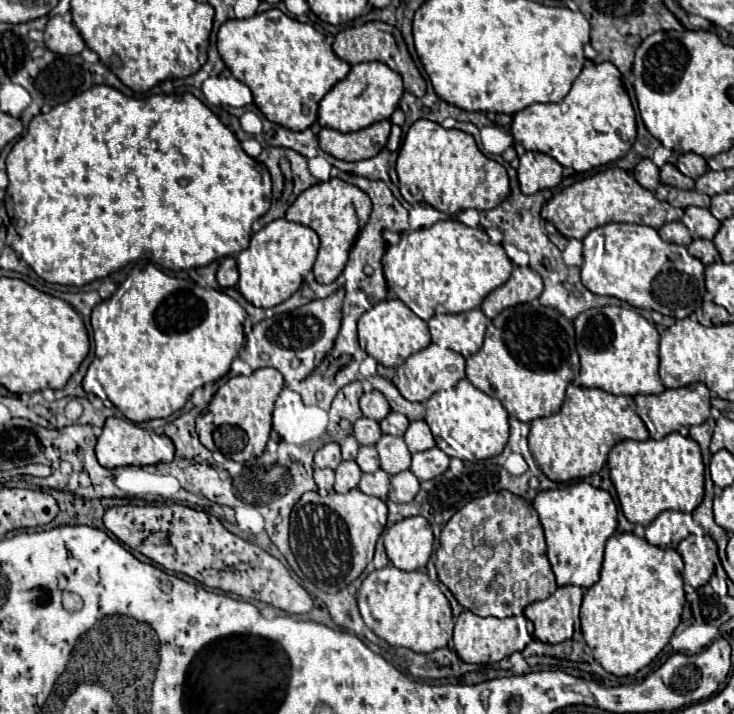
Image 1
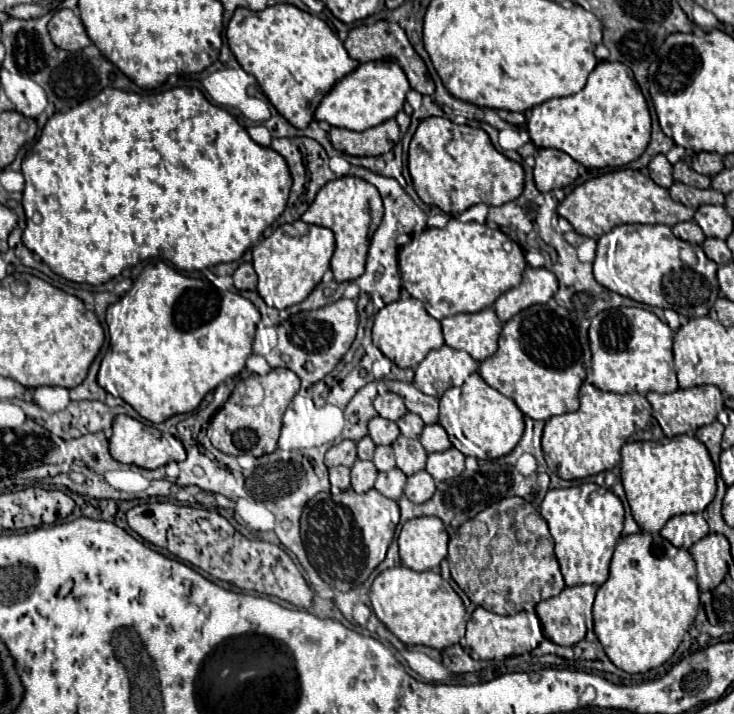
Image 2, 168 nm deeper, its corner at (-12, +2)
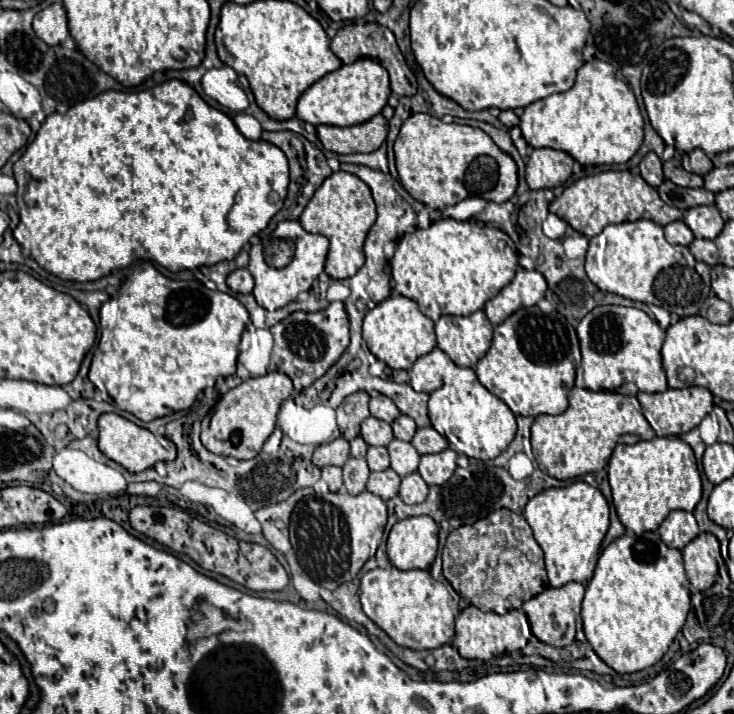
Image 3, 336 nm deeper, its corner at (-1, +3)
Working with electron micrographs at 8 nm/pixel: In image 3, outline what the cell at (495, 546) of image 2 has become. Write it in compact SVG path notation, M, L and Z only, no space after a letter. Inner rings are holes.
M509 508L493 510L489 516L453 530L447 536L441 558L443 576L453 590L483 612L505 614L509 610L521 610L523 602L549 588L543 550L525 516Z

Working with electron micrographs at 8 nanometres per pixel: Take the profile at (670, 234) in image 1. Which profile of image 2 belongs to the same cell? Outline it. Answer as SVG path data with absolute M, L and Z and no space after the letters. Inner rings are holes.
M696 221L678 223L678 225L672 227L672 231L674 231L676 237L680 237L680 239L684 239L684 241L688 241L688 243L696 243L696 245L704 243L704 239L706 239L706 235L702 233L700 225L696 225Z

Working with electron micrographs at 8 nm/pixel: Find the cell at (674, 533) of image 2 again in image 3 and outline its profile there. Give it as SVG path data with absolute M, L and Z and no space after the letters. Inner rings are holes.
M673 510L659 526L659 536L669 548L681 550L697 536L697 521L691 512Z

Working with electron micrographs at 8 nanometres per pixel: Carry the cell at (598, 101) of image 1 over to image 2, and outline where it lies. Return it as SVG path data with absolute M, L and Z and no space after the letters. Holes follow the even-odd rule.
M600 61L588 77L586 87L570 97L540 103L528 115L528 133L536 147L552 147L568 153L584 167L624 167L636 161L650 143L648 103L622 63Z

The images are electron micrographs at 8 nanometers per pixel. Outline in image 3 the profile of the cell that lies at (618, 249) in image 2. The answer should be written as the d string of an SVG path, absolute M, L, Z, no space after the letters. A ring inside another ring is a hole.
M651 220L609 224L589 240L585 272L597 288L635 302L655 304L679 316L693 316L711 294L709 266L695 260L687 246L673 246L663 236L663 226Z

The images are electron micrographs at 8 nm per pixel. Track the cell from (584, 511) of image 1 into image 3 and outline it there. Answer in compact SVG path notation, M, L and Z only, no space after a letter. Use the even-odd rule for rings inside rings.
M583 480L565 488L547 488L529 500L523 516L545 552L545 566L551 586L563 586L567 582L585 584L593 578L601 542L609 528L609 504L597 488Z

